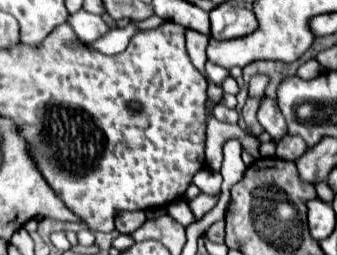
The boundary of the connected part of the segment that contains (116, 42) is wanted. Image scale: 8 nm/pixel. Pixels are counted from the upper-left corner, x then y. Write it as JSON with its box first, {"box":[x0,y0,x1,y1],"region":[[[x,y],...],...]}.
{"box":[89,24,139,56],"region":[[[129,24],[129,26],[125,26],[125,28],[113,28],[113,30],[109,30],[105,36],[101,36],[99,40],[91,42],[89,46],[95,48],[97,52],[103,52],[103,54],[107,54],[107,56],[113,56],[113,54],[123,52],[123,50],[127,48],[127,42],[129,42],[137,32],[139,32],[139,30],[137,30],[133,24]]]}

